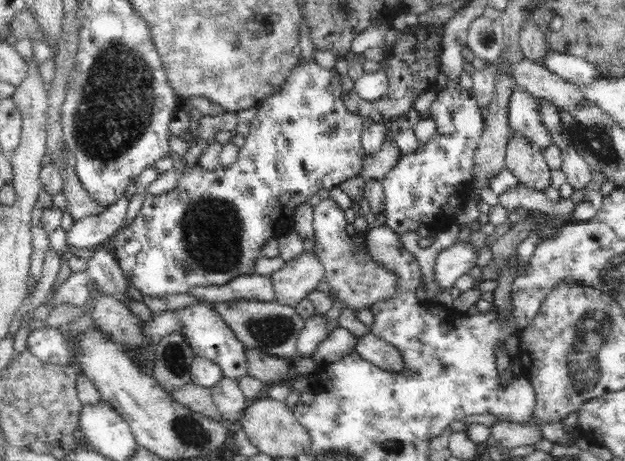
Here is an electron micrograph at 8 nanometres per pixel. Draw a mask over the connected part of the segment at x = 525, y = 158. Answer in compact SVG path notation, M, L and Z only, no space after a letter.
M513 135L509 139L504 163L505 167L518 178L518 182L529 189L544 193L545 188L552 184L552 168L545 162L544 154L541 151L537 151L537 147L533 147L533 143L529 143L529 140L521 138L521 135Z

